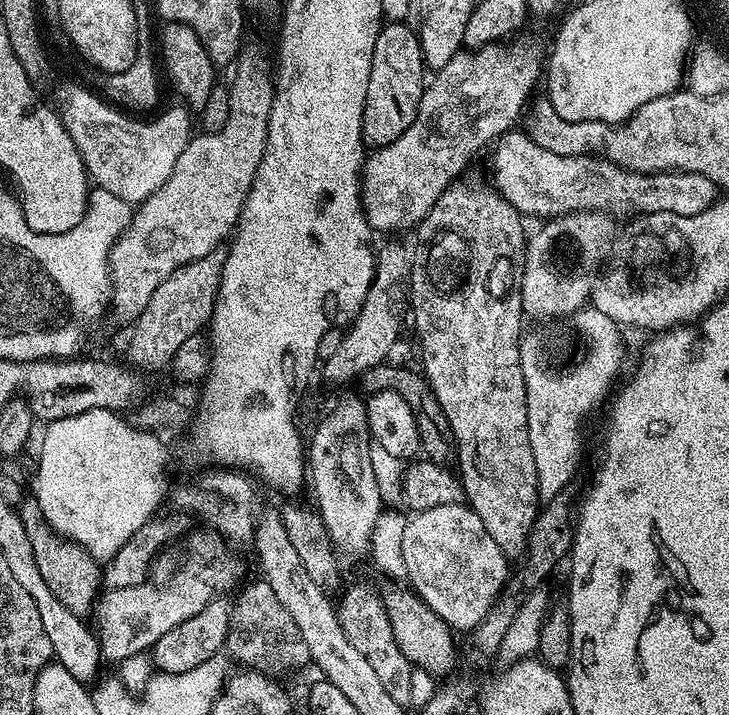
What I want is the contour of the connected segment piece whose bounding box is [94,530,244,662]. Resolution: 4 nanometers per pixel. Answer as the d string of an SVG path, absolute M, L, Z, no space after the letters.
M215 530L196 531L189 531L179 542L161 551L152 562L146 582L138 582L138 586L109 588L97 599L94 605L94 632L100 643L101 657L105 661L119 662L128 656L147 653L158 642L158 638L162 638L162 634L174 630L174 626L186 622L186 618L194 618L194 614L198 614L202 606L206 606L221 594L228 594L224 592L230 591L243 578L244 564L228 549L231 548L229 541Z

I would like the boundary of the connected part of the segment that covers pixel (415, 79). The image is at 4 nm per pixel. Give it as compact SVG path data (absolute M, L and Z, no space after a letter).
M388 22L383 25L378 34L378 42L374 42L374 58L370 62L370 86L366 86L366 102L364 103L364 113L362 114L362 134L364 135L364 143L369 149L384 148L390 142L394 142L398 138L402 138L402 134L406 134L406 130L414 122L414 114L418 114L418 102L422 102L422 94L426 87L425 80L426 65L424 63L424 51L420 48L420 37L415 27L407 28L408 24Z

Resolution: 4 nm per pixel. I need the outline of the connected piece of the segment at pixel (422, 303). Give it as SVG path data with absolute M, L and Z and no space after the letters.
M453 182L434 202L434 206L424 216L419 224L415 225L416 232L416 253L413 251L410 256L410 302L412 298L412 320L416 323L416 336L420 339L420 348L424 351L424 367L422 373L428 380L429 386L437 396L438 405L445 412L449 420L449 430L451 439L454 441L454 460L460 463L458 475L460 484L464 487L464 500L468 507L474 509L478 518L482 518L482 526L486 526L486 531L490 533L490 538L498 542L498 546L505 550L523 549L528 542L528 535L536 521L536 513L541 507L542 501L539 496L538 478L535 476L534 455L530 448L530 439L527 434L527 388L524 385L523 364L520 361L520 348L522 335L520 336L520 316L522 317L522 305L519 299L499 300L492 293L492 288L488 285L488 279L492 276L492 271L496 268L496 259L503 252L523 253L526 247L526 232L524 236L524 224L522 213L506 198L502 198L500 193L488 188L475 188L472 184L460 184Z

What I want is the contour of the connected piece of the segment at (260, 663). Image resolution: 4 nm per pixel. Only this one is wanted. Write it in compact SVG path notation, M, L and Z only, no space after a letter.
M257 580L248 585L233 601L231 622L227 632L225 651L235 661L238 660L247 669L262 672L265 675L279 676L284 672L291 673L310 662L310 656L306 643L302 640L298 625L295 624L289 612L280 603L270 584L263 580Z

